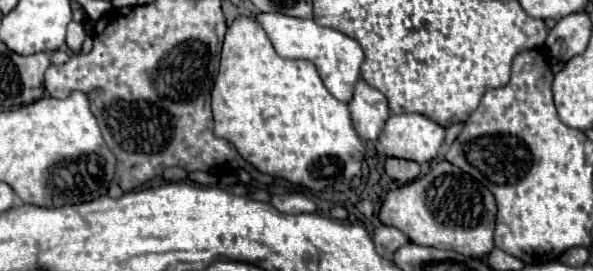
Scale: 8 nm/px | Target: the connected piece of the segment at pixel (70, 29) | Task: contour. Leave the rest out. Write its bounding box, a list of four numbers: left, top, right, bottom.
[67,22,85,52]

